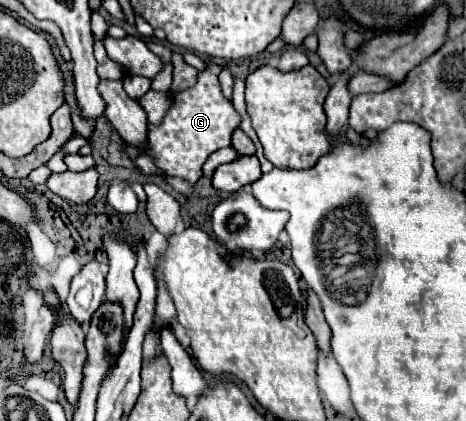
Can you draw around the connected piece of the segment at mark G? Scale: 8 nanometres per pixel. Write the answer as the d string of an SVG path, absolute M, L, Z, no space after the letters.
M206 68L198 72L198 80L192 88L186 88L178 94L170 94L170 108L162 118L160 126L148 124L148 136L144 146L124 146L124 154L134 162L142 150L148 150L158 174L178 176L190 184L196 184L202 178L202 166L208 156L220 148L232 146L232 134L240 128L240 116L222 90L214 70Z

